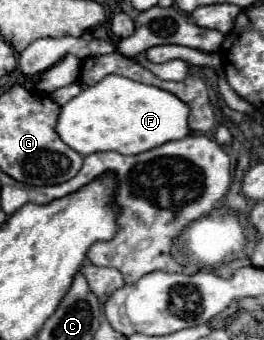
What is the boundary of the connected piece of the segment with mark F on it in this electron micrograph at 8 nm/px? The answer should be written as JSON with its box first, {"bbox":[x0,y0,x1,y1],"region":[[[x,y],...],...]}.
{"bbox":[57,75,191,157],"region":[[[107,75],[103,81],[85,87],[77,97],[65,103],[65,109],[59,113],[57,133],[71,149],[85,157],[99,151],[137,155],[167,141],[185,139],[191,133],[187,127],[189,113],[187,103],[169,91],[121,75]]]}

